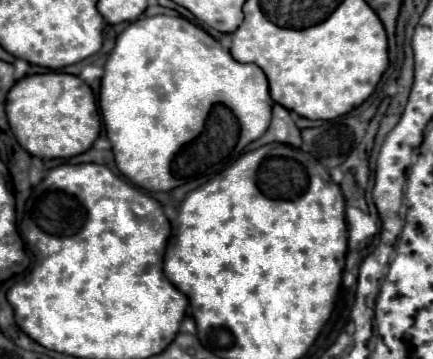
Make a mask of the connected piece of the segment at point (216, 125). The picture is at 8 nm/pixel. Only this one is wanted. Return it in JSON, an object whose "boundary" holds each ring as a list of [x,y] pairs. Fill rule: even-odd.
{"boundary":[[[152,16],[152,18],[140,18],[136,22],[132,22],[118,38],[114,44],[114,50],[110,52],[106,66],[104,66],[104,76],[102,76],[102,86],[100,86],[100,112],[104,118],[104,128],[106,128],[106,136],[112,144],[112,152],[116,158],[116,166],[118,170],[136,186],[150,190],[150,192],[166,192],[172,190],[196,176],[206,176],[212,178],[218,172],[222,172],[224,168],[228,168],[242,152],[244,148],[254,142],[256,138],[260,138],[264,134],[264,130],[270,124],[270,110],[272,110],[272,98],[268,94],[268,80],[266,74],[256,66],[256,64],[240,64],[236,62],[230,52],[226,52],[208,32],[204,32],[202,28],[198,28],[196,24],[188,22],[182,16]]]}

